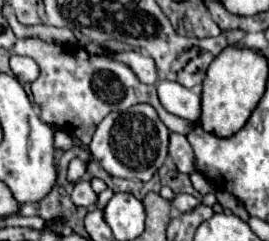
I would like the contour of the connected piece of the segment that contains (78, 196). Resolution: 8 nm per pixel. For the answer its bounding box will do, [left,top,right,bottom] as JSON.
[72,181,98,207]

